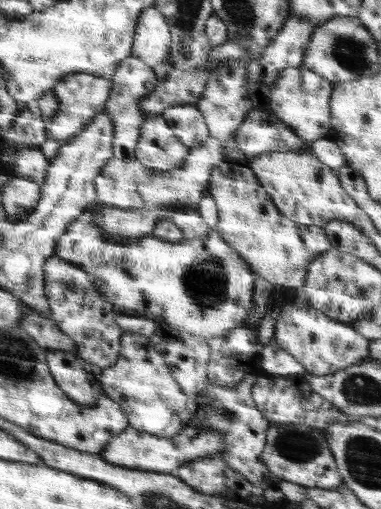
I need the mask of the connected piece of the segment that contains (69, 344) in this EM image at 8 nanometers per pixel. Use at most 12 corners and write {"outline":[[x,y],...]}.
{"outline":[[36,312],[22,317],[22,327],[39,346],[76,351],[57,323]]}

